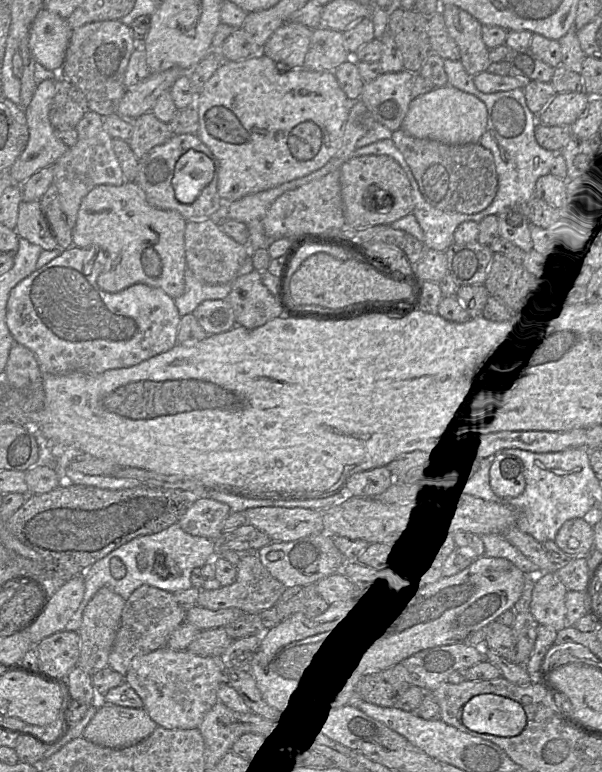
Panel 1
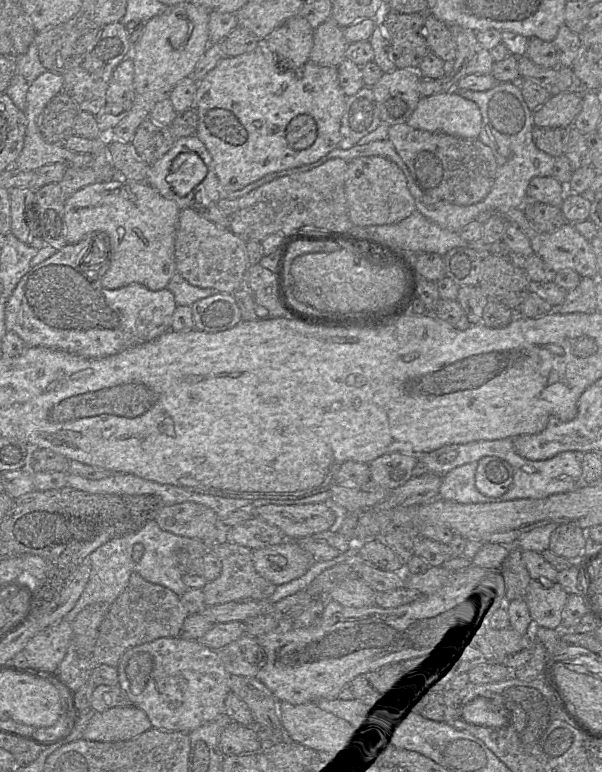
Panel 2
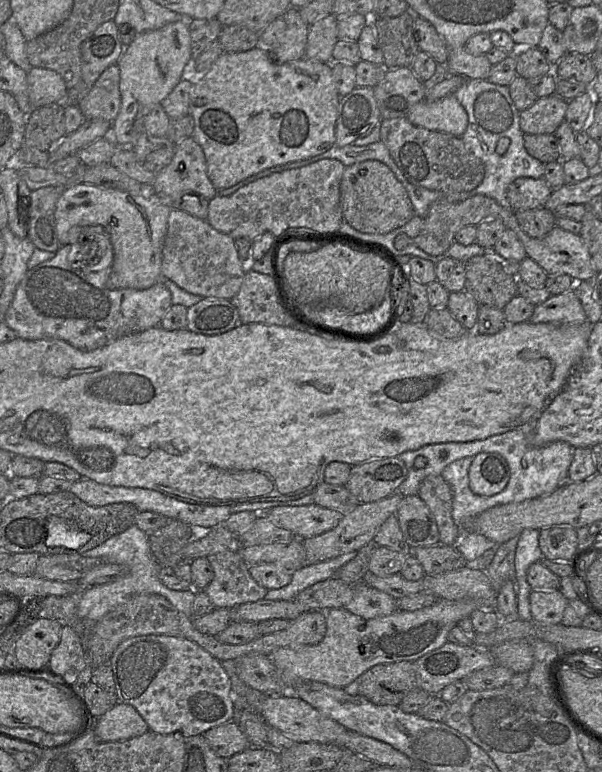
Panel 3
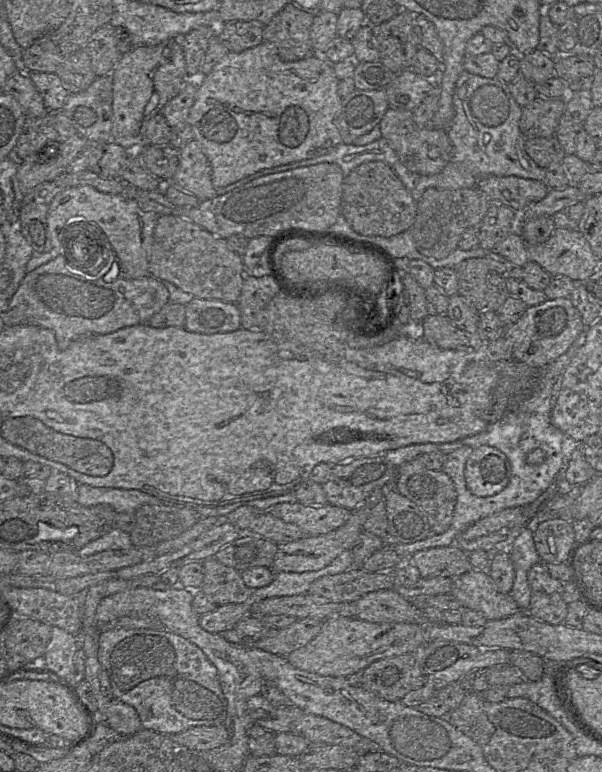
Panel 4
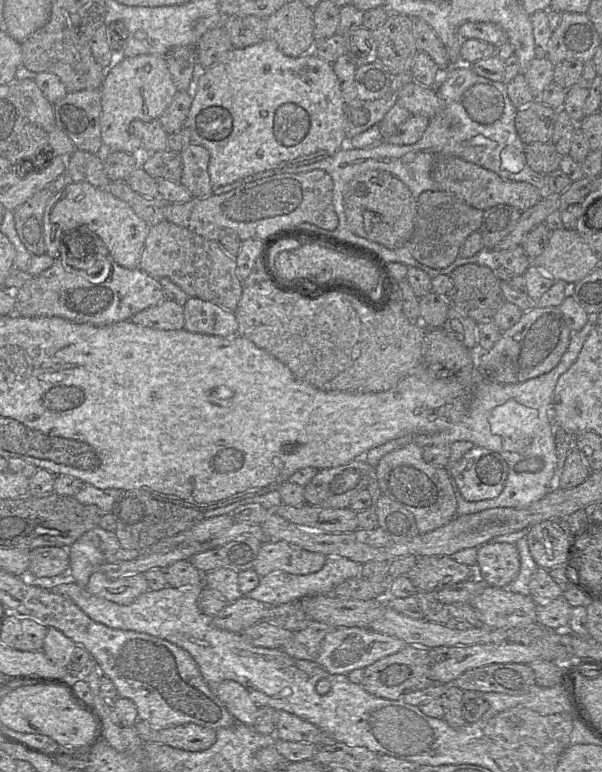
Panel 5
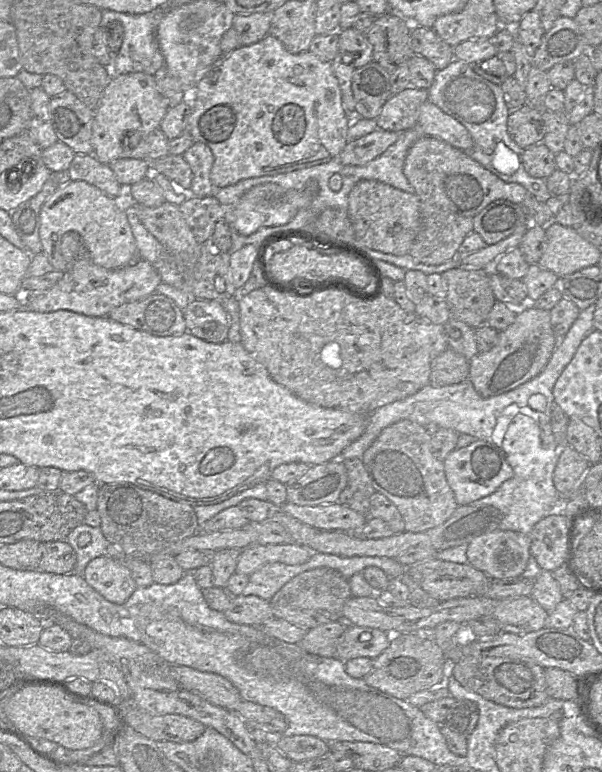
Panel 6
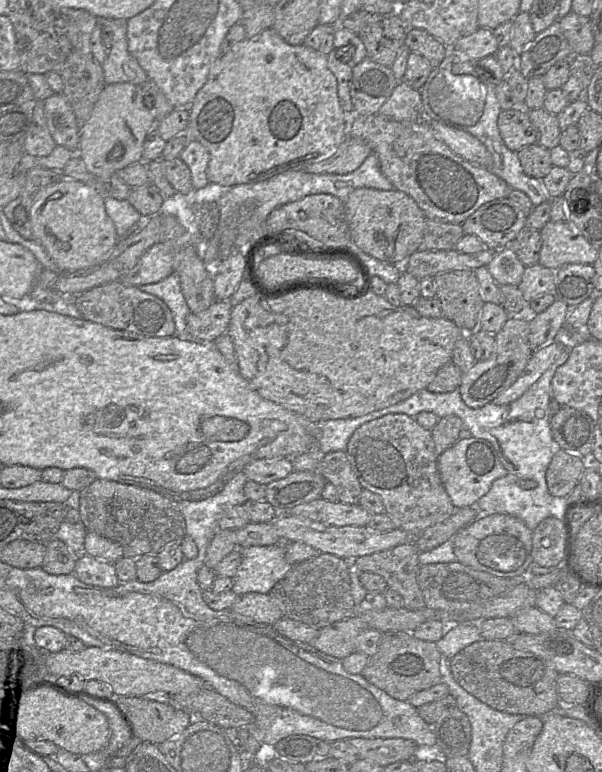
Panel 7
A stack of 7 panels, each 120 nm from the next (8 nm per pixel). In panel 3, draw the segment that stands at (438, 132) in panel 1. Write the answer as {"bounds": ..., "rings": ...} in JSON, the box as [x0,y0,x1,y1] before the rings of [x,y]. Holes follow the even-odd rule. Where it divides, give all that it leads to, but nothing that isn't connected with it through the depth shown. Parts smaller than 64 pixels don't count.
{"bounds":[406,94,468,137],"rings":[[[454,94],[440,100],[422,100],[406,116],[419,127],[461,137],[468,125],[467,112]]]}

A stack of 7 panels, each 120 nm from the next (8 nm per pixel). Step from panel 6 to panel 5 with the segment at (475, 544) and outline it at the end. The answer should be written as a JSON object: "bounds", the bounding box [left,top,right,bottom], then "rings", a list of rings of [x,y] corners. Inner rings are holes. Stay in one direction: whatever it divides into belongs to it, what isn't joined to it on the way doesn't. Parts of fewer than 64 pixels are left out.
{"bounds":[475,542,520,588],"rings":[[[488,542],[477,550],[475,576],[489,586],[509,588],[520,571],[520,555],[511,543]]]}

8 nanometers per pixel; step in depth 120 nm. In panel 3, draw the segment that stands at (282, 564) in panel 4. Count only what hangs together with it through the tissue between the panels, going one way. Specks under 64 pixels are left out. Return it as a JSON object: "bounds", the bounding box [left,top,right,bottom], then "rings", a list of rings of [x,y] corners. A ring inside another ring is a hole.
{"bounds":[301,492,402,565],"rings":[[[395,492],[377,501],[360,503],[353,511],[344,514],[331,530],[311,538],[301,539],[305,549],[306,565],[326,561],[349,552],[357,552],[365,545],[372,543],[379,527],[390,515],[396,513],[401,499],[402,495]]]}

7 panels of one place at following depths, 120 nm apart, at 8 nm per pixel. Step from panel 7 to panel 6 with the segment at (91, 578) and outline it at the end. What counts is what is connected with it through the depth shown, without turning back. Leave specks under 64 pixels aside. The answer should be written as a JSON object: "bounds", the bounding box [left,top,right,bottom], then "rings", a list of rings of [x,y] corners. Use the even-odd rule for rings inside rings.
{"bounds":[83,555,138,604],"rings":[[[106,555],[91,560],[83,577],[105,599],[115,604],[125,603],[138,587],[124,561]]]}

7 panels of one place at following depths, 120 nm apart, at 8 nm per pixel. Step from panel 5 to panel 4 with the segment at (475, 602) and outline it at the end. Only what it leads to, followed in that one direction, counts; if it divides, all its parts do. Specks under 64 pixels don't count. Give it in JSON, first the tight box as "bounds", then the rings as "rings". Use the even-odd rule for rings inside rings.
{"bounds":[450,569,522,620],"rings":[[[472,569],[453,578],[450,593],[463,604],[464,609],[481,612],[488,620],[504,619],[522,612],[510,594],[503,594],[498,590],[486,570]]]}

